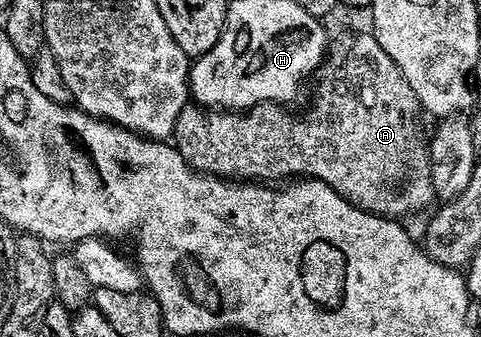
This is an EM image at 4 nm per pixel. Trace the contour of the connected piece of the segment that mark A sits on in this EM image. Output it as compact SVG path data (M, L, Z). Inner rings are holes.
M372 31L365 32L345 32L342 36L337 36L328 41L327 51L324 61L315 73L317 80L317 93L313 96L313 101L309 104L309 109L302 116L292 116L288 112L288 107L282 106L277 102L266 102L264 104L254 104L248 110L206 110L201 106L186 106L179 114L179 118L173 127L172 143L183 154L183 158L188 164L196 168L199 172L208 172L211 176L220 176L222 178L240 178L245 182L285 182L290 178L312 178L321 180L331 190L338 192L347 202L351 202L355 207L363 209L365 212L374 212L376 216L386 218L402 218L408 212L417 212L420 208L425 208L429 203L434 203L435 197L432 190L432 178L429 176L430 156L427 147L427 140L421 137L421 128L417 125L417 112L419 105L411 86L403 78L399 66L379 46L379 42L373 37Z

